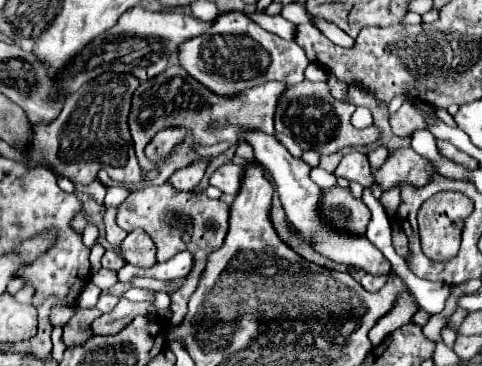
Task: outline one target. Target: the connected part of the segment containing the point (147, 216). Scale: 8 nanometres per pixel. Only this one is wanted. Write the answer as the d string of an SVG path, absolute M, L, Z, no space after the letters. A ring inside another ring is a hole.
M166 180L162 186L148 186L144 190L130 192L128 200L118 206L118 226L126 232L132 232L136 228L142 228L156 246L156 260L166 262L174 254L188 250L194 254L194 270L186 278L184 286L174 292L172 298L172 314L168 324L172 328L180 326L184 322L184 316L188 312L188 300L198 288L200 274L204 272L204 260L222 246L222 240L226 236L226 216L228 216L228 204L222 200L210 200L204 192L176 192L170 182Z

